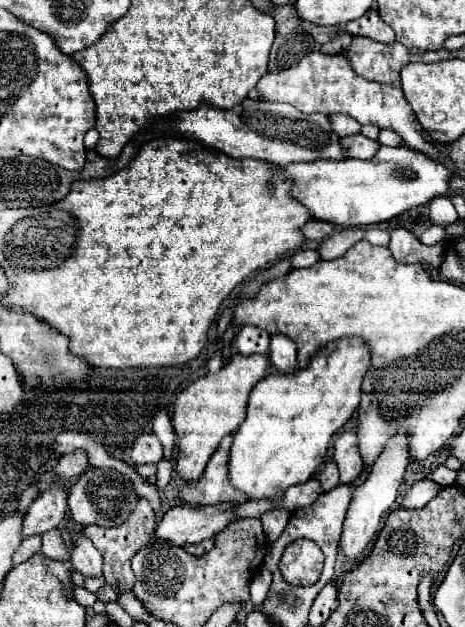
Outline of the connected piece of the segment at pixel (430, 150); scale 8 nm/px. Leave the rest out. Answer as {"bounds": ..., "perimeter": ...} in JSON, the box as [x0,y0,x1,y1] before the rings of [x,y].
{"bounds":[258,51,438,157],"perimeter":[[[312,51],[300,59],[298,65],[280,71],[280,73],[266,73],[258,81],[258,91],[262,93],[264,101],[276,101],[276,103],[290,103],[302,113],[344,113],[354,117],[362,125],[376,125],[378,129],[394,129],[404,143],[414,149],[422,151],[430,157],[438,155],[438,149],[426,141],[420,135],[420,123],[416,121],[412,109],[408,107],[408,101],[402,95],[402,89],[394,89],[388,85],[380,85],[374,81],[366,81],[364,77],[356,75],[348,57],[344,53],[336,55],[324,55],[322,51]]]}

